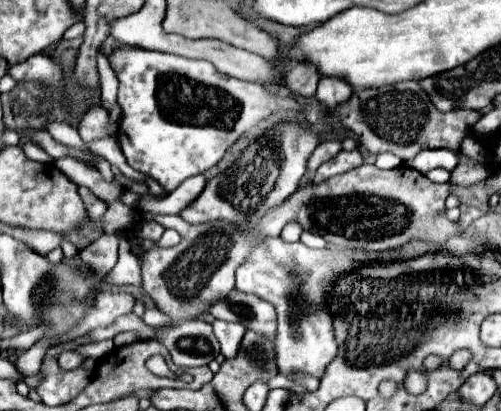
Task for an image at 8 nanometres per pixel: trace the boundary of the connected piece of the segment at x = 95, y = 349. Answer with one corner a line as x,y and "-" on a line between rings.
100,341
100,343
92,343
92,345
84,345
84,347
78,347
76,351
86,355
86,357
94,357
94,359
100,359
104,357
108,351
114,349
114,343
110,341

